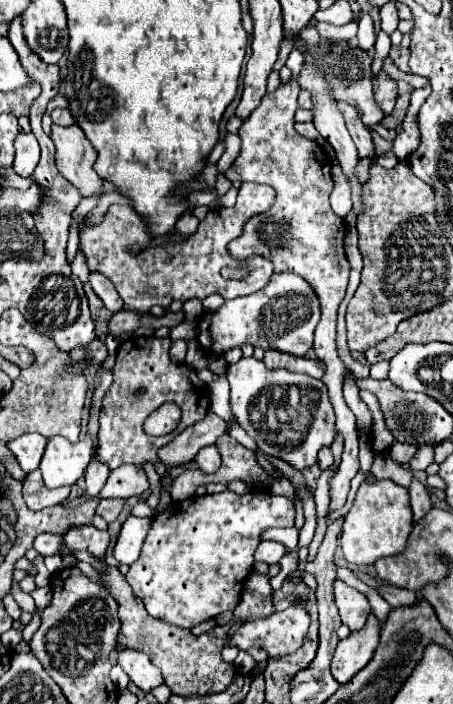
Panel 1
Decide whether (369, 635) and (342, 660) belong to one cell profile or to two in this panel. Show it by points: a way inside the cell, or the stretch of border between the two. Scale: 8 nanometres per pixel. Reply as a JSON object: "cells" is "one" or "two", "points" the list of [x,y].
{"cells":"one","points":[[359,656]]}

